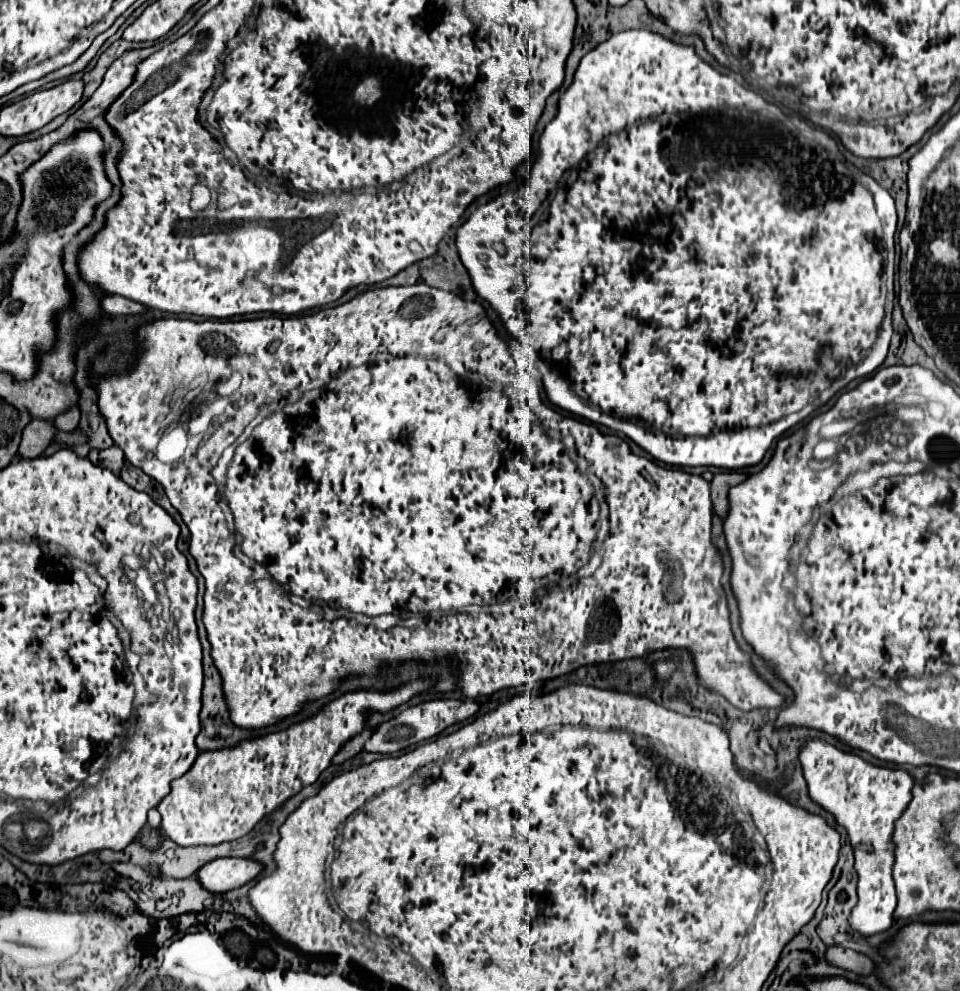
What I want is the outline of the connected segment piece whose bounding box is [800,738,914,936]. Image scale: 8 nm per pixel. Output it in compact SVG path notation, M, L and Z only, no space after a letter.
M808 738L800 748L800 764L808 782L810 798L830 812L846 828L854 848L858 872L858 904L850 914L850 928L862 936L872 936L892 926L896 892L892 880L892 830L896 818L908 806L912 794L912 776L906 770L892 770L866 762L864 758L840 750L822 738Z

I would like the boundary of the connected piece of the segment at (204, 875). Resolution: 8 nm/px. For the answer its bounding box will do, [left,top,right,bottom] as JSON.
[198,858,264,894]

